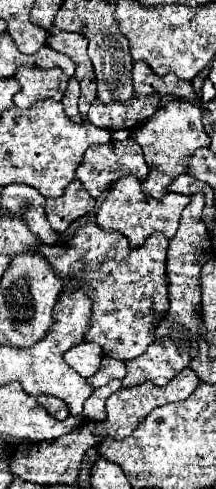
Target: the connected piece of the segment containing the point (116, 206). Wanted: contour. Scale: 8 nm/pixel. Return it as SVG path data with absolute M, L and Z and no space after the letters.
M128 175L112 185L110 195L104 199L102 207L96 213L96 221L106 231L120 231L122 235L126 235L132 247L140 247L144 245L146 237L152 233L164 233L166 239L172 239L178 229L180 213L188 203L190 195L180 195L180 193L168 193L164 199L148 199L140 191L140 181Z

